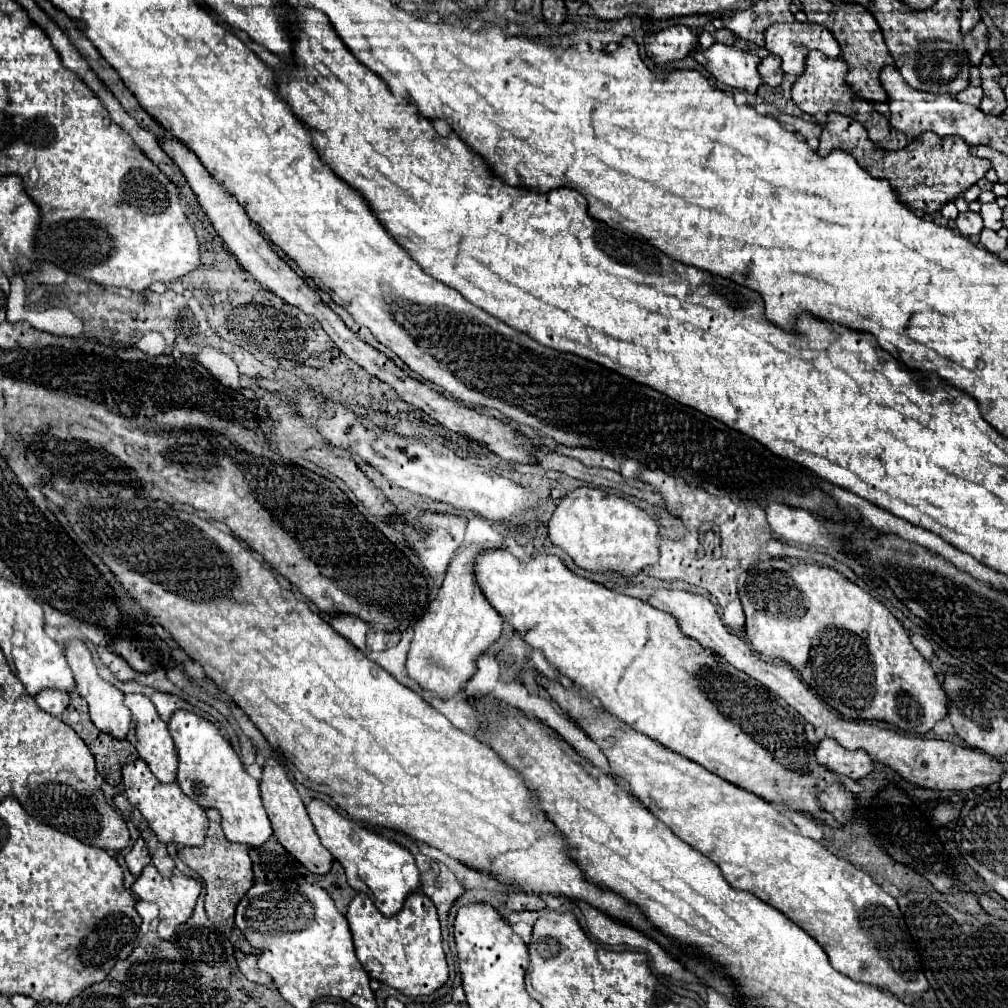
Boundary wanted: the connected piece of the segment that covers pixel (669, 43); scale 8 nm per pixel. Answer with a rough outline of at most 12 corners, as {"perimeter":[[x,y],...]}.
{"perimeter":[[684,24],[644,38],[656,64],[684,58],[698,48],[698,36]]}

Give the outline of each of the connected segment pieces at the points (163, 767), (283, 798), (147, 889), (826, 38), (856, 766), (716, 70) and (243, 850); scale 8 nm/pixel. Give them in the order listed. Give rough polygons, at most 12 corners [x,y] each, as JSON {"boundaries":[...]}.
{"boundaries":[[[126,694],[132,744],[160,782],[176,782],[168,726],[144,694]],[[266,760],[262,802],[278,842],[310,872],[332,854],[276,760]],[[152,864],[132,884],[160,908],[158,936],[168,940],[192,916],[202,890],[188,876],[162,878]],[[776,22],[766,50],[786,74],[802,74],[810,50],[840,54],[832,32],[812,22]],[[832,738],[816,746],[818,764],[854,780],[874,768],[864,750],[850,752]],[[714,42],[694,58],[722,84],[756,94],[756,54]],[[218,810],[198,848],[178,858],[206,884],[206,914],[252,952],[234,908],[254,886],[248,846],[226,840]]]}

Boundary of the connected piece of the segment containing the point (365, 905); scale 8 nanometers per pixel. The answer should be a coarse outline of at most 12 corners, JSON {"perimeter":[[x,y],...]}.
{"perimeter":[[366,894],[346,912],[370,978],[406,996],[448,980],[432,900],[382,916]]}

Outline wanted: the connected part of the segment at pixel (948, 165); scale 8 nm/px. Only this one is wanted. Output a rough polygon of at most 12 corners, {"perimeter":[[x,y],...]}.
{"perimeter":[[828,114],[818,154],[846,150],[902,204],[940,210],[990,168],[958,136],[924,132],[880,150]]}

